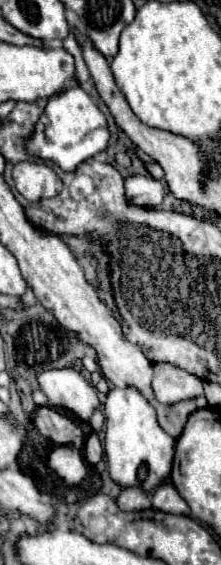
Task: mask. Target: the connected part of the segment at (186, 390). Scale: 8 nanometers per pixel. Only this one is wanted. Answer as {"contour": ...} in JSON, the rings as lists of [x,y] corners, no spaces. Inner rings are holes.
{"contour":[[[160,363],[160,365],[154,365],[152,389],[156,399],[162,405],[174,405],[180,401],[200,397],[202,381],[184,369],[176,369],[174,365]]]}

